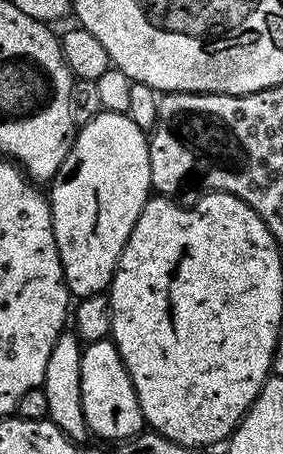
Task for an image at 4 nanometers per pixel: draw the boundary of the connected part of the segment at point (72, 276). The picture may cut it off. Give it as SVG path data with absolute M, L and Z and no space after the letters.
M101 111L79 126L72 149L50 182L54 239L62 259L64 282L73 298L98 297L111 286L126 239L130 239L130 231L134 231L134 223L138 223L138 215L142 215L142 207L153 192L149 140L149 134L131 121L127 113Z

